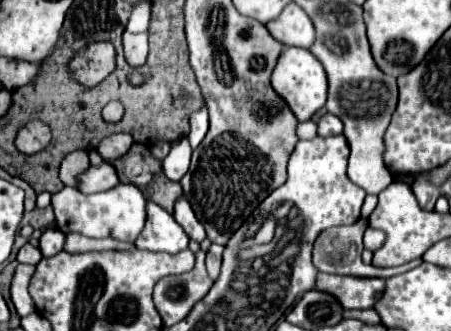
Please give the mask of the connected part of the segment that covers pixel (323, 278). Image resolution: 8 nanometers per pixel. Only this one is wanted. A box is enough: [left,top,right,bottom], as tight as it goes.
[315,273,385,309]

